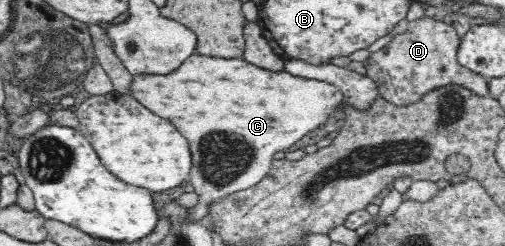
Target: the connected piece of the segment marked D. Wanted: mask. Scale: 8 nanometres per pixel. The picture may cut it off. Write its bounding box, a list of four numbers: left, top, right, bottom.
[363,16,489,105]

